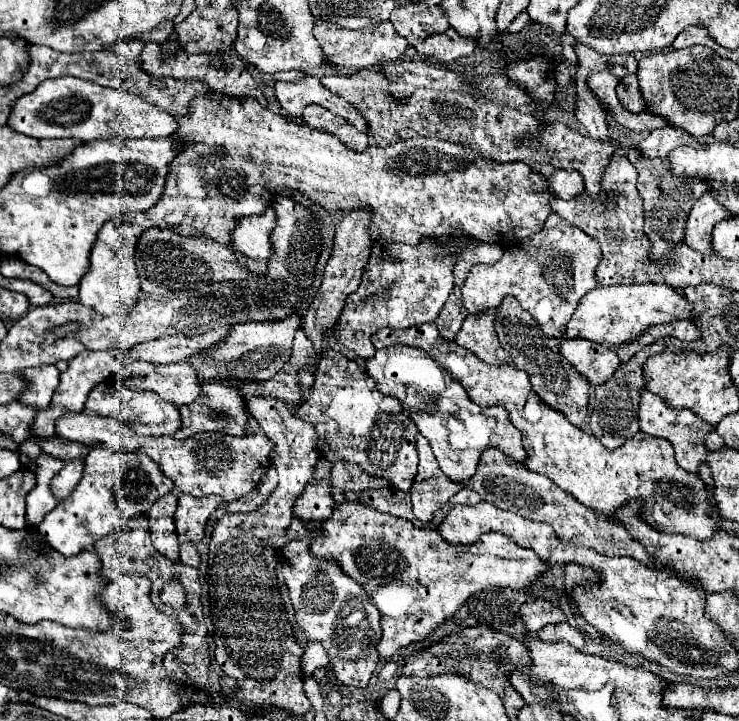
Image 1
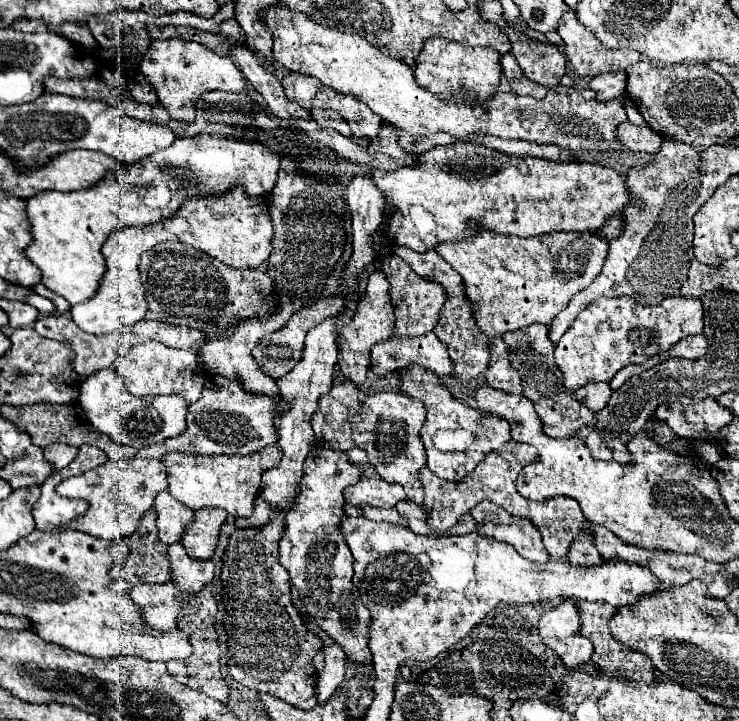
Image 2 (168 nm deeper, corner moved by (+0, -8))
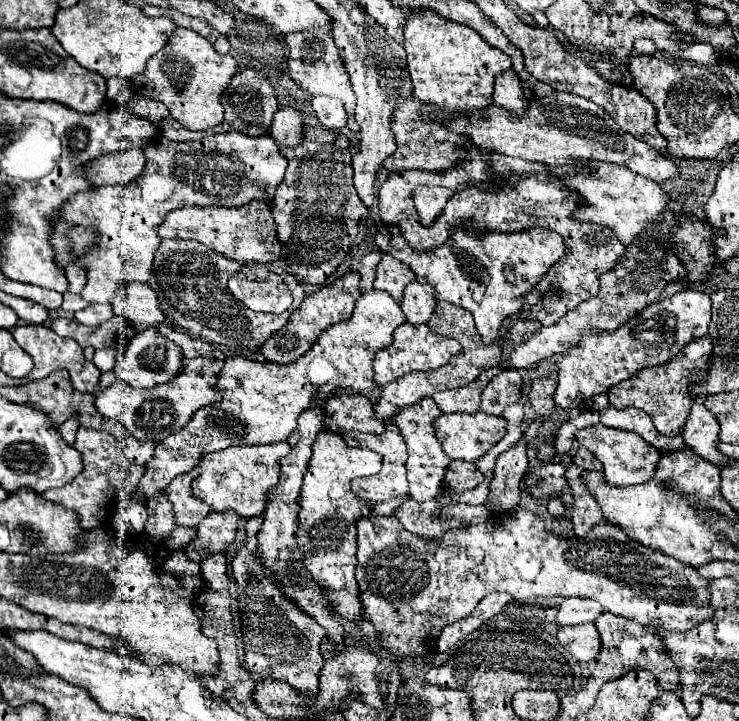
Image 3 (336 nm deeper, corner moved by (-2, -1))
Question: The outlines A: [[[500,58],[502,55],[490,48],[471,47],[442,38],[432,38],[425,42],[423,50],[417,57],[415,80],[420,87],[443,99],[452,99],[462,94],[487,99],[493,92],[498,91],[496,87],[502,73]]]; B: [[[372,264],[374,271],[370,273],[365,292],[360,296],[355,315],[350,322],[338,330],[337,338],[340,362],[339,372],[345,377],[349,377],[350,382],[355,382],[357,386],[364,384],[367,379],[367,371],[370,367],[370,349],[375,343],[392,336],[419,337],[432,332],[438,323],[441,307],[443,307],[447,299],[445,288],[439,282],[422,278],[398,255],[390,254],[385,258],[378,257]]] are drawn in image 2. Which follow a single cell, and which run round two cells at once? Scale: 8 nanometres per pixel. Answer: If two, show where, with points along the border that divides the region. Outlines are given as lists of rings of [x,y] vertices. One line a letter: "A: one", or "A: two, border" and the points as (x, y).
A: one
B: two, border (374, 270), (379, 270), (389, 284), (388, 294), (394, 317), (391, 330), (392, 335)

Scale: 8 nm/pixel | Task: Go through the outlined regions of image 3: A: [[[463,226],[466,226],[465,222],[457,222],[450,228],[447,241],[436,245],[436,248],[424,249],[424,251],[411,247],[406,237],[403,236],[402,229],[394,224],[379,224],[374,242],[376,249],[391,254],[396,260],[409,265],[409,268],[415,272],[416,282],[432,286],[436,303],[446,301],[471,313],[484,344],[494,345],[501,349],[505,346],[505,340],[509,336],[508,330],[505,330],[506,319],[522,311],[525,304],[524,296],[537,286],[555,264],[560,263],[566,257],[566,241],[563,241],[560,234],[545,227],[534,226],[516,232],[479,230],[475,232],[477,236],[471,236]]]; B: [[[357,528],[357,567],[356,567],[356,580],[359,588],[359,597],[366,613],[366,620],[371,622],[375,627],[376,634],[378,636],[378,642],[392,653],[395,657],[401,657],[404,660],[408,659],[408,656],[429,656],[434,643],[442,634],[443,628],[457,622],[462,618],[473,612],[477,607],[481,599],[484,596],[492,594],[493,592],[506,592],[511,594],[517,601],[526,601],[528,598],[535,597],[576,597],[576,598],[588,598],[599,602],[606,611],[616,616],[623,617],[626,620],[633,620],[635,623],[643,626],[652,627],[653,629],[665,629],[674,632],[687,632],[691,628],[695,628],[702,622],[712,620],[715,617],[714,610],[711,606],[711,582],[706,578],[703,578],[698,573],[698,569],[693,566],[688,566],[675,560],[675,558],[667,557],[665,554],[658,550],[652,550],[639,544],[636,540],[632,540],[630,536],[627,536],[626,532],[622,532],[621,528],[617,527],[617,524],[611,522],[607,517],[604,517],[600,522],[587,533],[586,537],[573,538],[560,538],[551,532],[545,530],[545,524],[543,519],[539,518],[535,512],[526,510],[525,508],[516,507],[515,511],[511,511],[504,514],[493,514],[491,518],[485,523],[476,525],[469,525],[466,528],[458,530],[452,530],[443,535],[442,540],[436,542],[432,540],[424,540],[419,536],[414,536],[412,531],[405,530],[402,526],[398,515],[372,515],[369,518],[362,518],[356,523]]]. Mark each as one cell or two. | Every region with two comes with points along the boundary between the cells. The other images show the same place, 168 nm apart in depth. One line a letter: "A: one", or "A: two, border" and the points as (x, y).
A: one
B: one

